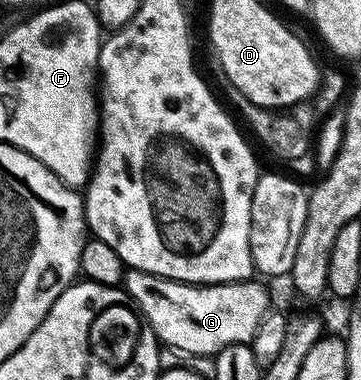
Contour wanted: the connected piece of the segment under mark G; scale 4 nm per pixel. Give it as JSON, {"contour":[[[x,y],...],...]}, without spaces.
{"contour":[[[128,270],[122,286],[143,321],[151,326],[164,346],[191,354],[215,356],[227,346],[251,343],[254,332],[258,332],[258,324],[270,313],[268,290],[256,281],[198,286],[159,278],[141,270]]]}

